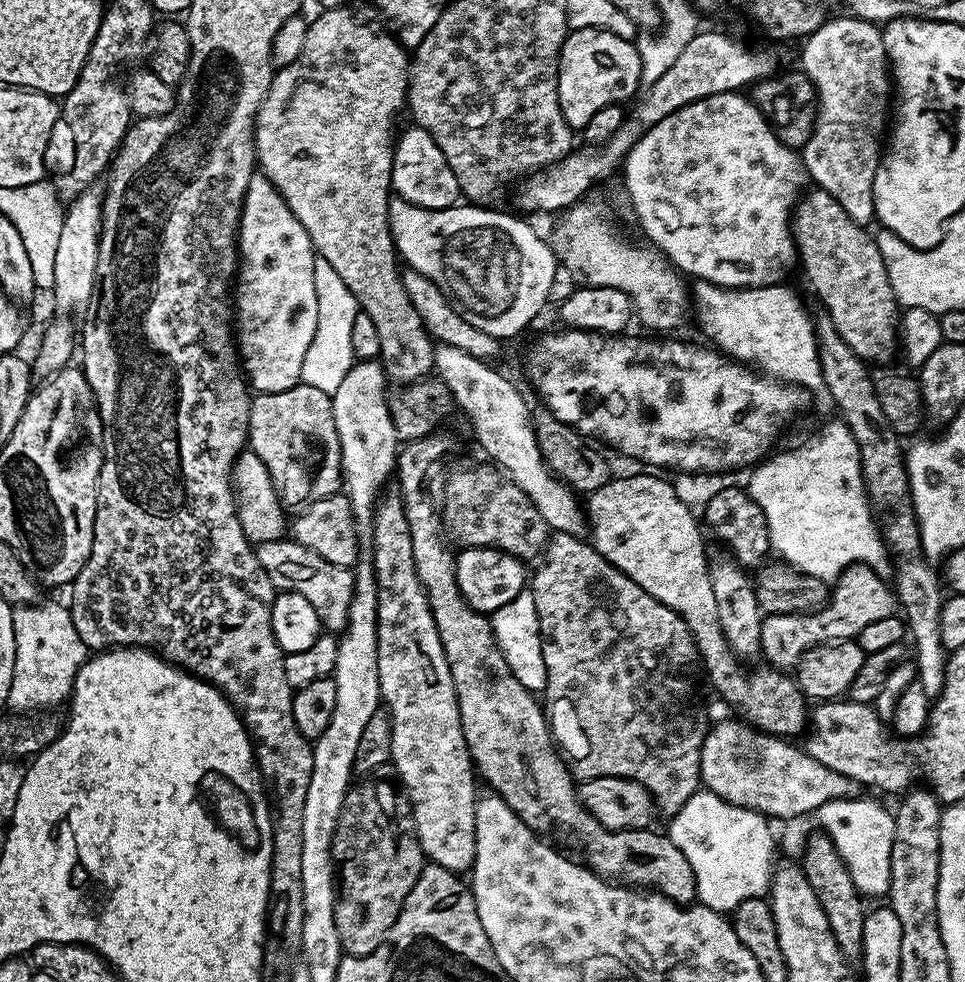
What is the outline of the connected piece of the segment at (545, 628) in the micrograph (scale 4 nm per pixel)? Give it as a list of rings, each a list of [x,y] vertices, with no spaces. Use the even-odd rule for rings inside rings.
[[[558,532],[555,533],[549,539],[543,553],[542,561],[544,560],[544,565],[537,570],[536,573],[531,573],[530,576],[530,591],[534,594],[534,606],[538,610],[538,622],[540,623],[540,637],[542,638],[542,658],[546,662],[546,670],[548,671],[548,687],[546,689],[546,697],[552,703],[552,709],[549,707],[547,709],[546,715],[550,721],[550,727],[552,729],[552,738],[553,741],[558,745],[559,751],[562,753],[565,764],[568,765],[568,769],[573,774],[573,777],[577,781],[583,782],[589,780],[590,778],[626,778],[627,780],[633,780],[638,782],[640,785],[645,788],[648,793],[652,796],[652,803],[654,805],[655,811],[660,812],[664,815],[664,818],[671,818],[677,816],[682,810],[682,806],[686,806],[686,802],[690,802],[690,798],[696,793],[701,791],[702,788],[702,777],[700,775],[700,759],[702,758],[702,749],[704,748],[704,739],[708,737],[708,729],[710,727],[710,719],[699,708],[698,705],[692,704],[692,684],[688,681],[688,671],[692,668],[692,663],[695,665],[698,660],[698,653],[696,651],[696,643],[692,641],[692,635],[690,630],[686,626],[686,622],[680,615],[677,614],[674,610],[670,610],[670,606],[666,606],[662,602],[658,602],[650,594],[646,594],[646,590],[642,590],[642,586],[638,586],[634,583],[629,576],[622,574],[622,570],[618,570],[615,566],[612,565],[606,558],[602,558],[602,554],[598,554],[595,548],[592,547],[591,543],[585,542],[584,544],[580,541],[581,537],[579,535],[570,533],[570,532]]]

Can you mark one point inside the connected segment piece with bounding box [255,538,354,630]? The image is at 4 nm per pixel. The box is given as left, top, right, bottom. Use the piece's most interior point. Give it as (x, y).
(291, 568)

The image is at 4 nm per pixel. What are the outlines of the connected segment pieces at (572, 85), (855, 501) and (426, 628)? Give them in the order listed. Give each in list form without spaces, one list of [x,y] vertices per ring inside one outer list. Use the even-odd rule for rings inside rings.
[[[597,28],[569,31],[560,51],[558,102],[572,129],[583,130],[598,110],[611,104],[623,105],[640,87],[640,55],[633,41]]]
[[[833,418],[809,444],[792,448],[789,452],[779,452],[755,465],[750,472],[752,477],[746,483],[748,495],[766,516],[771,551],[775,555],[777,552],[783,563],[825,582],[835,581],[853,566],[883,569],[884,559],[890,556],[890,552],[880,535],[876,517],[872,515],[864,475],[860,473],[858,442],[854,442],[848,427]]]
[[[393,494],[393,496],[387,496],[385,495],[377,503],[375,513],[372,517],[372,526],[370,529],[370,535],[372,535],[372,557],[370,557],[370,563],[372,573],[376,575],[376,597],[378,598],[378,606],[376,607],[376,641],[378,642],[378,682],[380,683],[380,698],[386,705],[386,711],[392,721],[392,737],[390,738],[392,758],[390,764],[396,770],[396,775],[402,785],[403,791],[407,795],[408,803],[412,805],[412,823],[425,857],[431,863],[442,866],[446,870],[457,874],[464,874],[471,869],[475,858],[475,808],[478,799],[478,791],[476,792],[478,780],[474,775],[472,755],[466,746],[466,738],[462,734],[462,718],[458,710],[458,698],[454,690],[454,678],[450,674],[450,666],[446,662],[446,650],[442,650],[442,638],[438,638],[438,626],[432,617],[432,611],[428,605],[428,596],[424,592],[422,582],[418,582],[418,570],[414,562],[414,546],[410,542],[410,522],[406,522],[404,502],[399,495]]]

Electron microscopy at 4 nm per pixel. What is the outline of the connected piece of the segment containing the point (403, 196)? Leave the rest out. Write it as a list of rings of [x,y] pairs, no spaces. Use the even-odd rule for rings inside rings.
[[[408,126],[404,137],[397,139],[392,153],[392,187],[391,191],[401,200],[408,200],[420,208],[446,208],[455,205],[461,199],[458,178],[446,162],[442,150],[426,134],[426,130]]]

